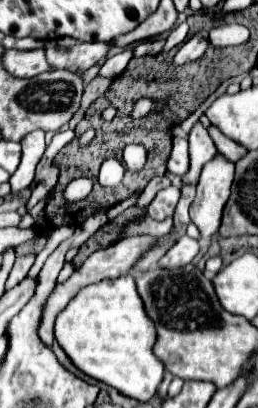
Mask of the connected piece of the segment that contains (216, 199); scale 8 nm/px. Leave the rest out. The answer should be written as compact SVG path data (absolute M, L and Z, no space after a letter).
M218 153L200 173L198 193L190 207L190 219L204 239L212 237L220 227L220 217L230 197L234 171L236 165Z

